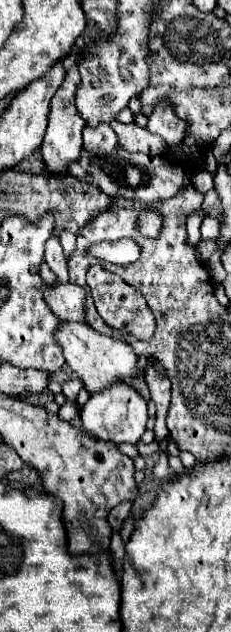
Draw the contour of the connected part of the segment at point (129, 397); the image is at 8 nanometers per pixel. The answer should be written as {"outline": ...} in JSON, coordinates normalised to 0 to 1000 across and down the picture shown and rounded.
{"outline":[[[528,606],[502,612],[468,612],[468,619],[424,619],[416,625],[390,625],[372,641],[346,647],[346,660],[364,666],[372,682],[416,695],[494,701],[589,701],[632,682],[641,641],[632,631],[580,612]]]}

